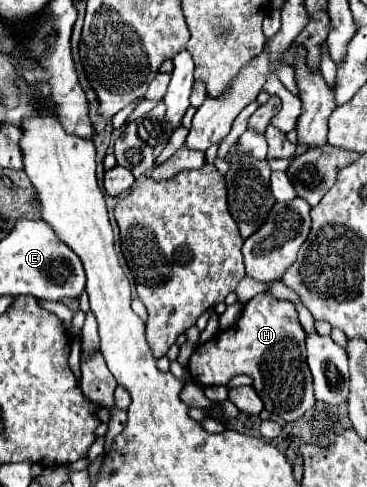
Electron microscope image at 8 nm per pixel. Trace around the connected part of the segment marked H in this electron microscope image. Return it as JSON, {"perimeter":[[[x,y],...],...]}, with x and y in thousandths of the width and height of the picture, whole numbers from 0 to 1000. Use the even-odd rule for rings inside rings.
{"perimeter":[[[703,604],[692,608],[670,628],[643,661],[638,678],[594,682],[578,698],[545,706],[529,719],[510,747],[518,772],[545,793],[616,793],[627,776],[643,768],[681,768],[692,776],[692,793],[703,813],[714,817],[730,846],[763,854],[779,867],[812,862],[834,842],[856,834],[856,809],[850,809],[850,772],[834,752],[834,682],[812,661],[812,637],[807,624],[790,616],[757,616],[736,604]]]}

